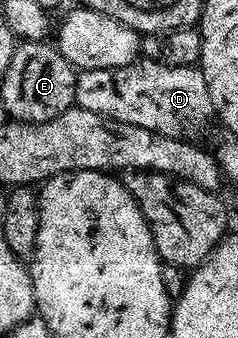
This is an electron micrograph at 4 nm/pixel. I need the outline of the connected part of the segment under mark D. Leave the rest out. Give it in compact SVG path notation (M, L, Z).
M138 57L127 66L107 70L82 69L77 75L76 105L103 114L115 121L128 122L165 137L193 138L216 112L211 105L207 82L198 65L164 66L154 59Z

